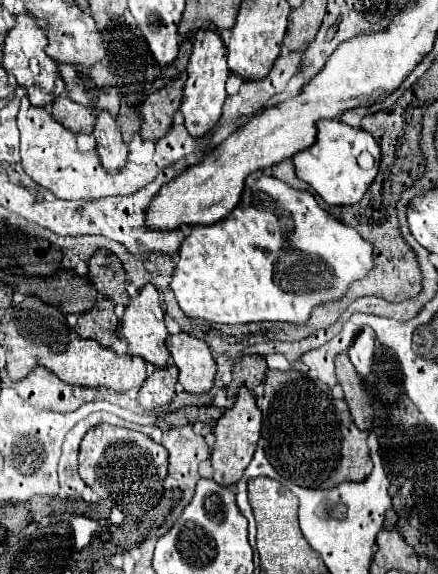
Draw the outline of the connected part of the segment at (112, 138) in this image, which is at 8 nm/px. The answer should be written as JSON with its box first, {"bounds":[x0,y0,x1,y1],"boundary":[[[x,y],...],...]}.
{"bounds":[93,110,127,170],"boundary":[[[101,110],[97,114],[93,136],[97,140],[97,154],[105,170],[123,168],[125,158],[127,158],[127,144],[121,140],[119,126],[107,110]]]}

